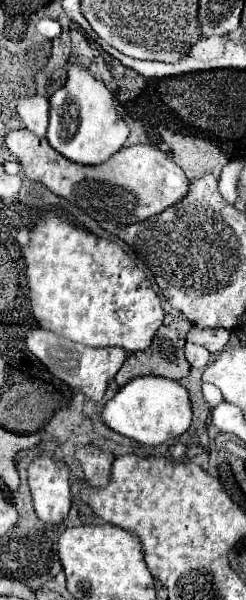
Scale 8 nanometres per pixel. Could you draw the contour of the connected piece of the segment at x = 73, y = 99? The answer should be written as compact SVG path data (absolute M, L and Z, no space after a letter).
M70 64L66 84L50 96L50 126L48 126L48 142L50 146L76 164L102 164L110 156L114 156L128 138L128 126L116 114L114 106L110 106L112 92L104 86L104 82L96 80L86 68L78 64Z

